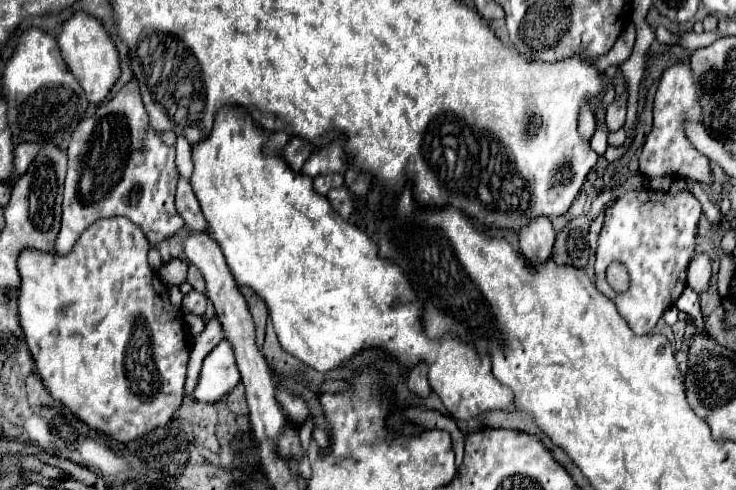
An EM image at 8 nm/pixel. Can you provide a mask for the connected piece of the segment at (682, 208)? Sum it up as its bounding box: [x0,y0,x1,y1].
[596,190,702,334]

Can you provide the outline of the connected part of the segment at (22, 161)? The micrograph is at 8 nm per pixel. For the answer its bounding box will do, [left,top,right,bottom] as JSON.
[14,142,40,176]

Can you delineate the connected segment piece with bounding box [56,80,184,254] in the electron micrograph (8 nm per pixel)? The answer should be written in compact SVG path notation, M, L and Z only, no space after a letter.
M130 80L112 100L102 102L94 116L84 118L80 126L74 130L68 146L68 174L66 174L66 186L64 186L64 202L62 202L62 228L56 240L56 252L68 254L78 236L94 224L98 218L108 216L124 216L138 224L150 244L158 244L166 238L170 238L174 232L178 232L184 226L182 216L178 216L178 210L174 206L174 192L178 182L178 170L174 164L174 148L166 146L160 140L160 134L150 128L148 124L148 112L142 104L140 90L136 80Z

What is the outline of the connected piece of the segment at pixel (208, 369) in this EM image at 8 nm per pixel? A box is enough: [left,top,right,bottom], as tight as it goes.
[194,340,240,402]

